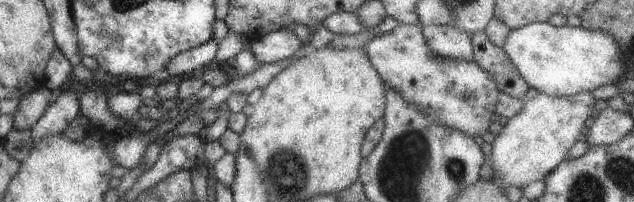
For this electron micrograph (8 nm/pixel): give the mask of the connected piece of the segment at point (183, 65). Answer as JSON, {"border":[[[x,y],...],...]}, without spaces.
{"border":[[[211,37],[206,43],[180,52],[167,61],[162,75],[179,76],[179,74],[189,74],[201,66],[212,62],[218,49],[218,40]]]}

